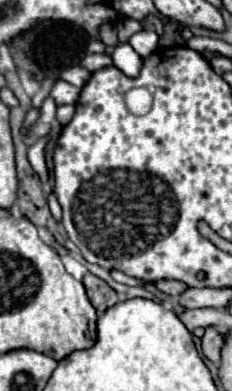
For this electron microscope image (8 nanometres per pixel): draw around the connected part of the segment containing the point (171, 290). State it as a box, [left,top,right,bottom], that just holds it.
[156,280,188,296]

